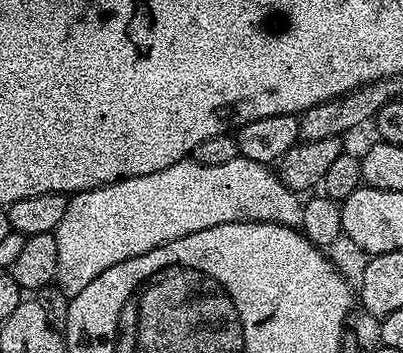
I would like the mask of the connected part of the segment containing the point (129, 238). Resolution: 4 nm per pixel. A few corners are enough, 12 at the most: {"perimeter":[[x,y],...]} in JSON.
{"perimeter":[[185,159],[68,197],[55,284],[235,221],[299,227],[269,166]]}

